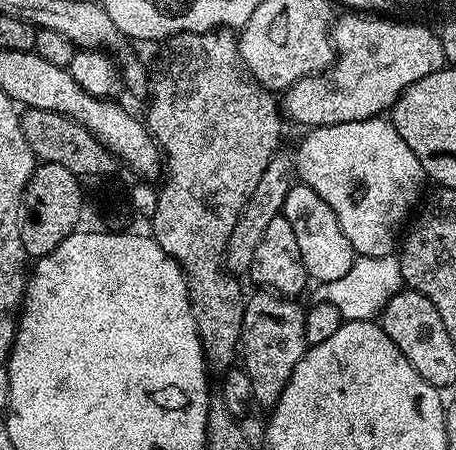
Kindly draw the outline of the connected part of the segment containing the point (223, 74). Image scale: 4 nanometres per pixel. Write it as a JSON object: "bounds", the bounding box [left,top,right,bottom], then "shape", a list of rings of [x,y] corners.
{"bounds":[146,28,282,371],"shape":[[[222,28],[211,29],[205,33],[176,33],[163,42],[162,48],[164,50],[160,53],[160,66],[157,67],[156,73],[154,69],[150,77],[152,98],[148,101],[146,124],[148,132],[152,134],[156,144],[160,146],[160,152],[166,162],[166,172],[162,177],[164,186],[161,184],[158,189],[158,208],[155,209],[154,215],[150,219],[150,225],[152,225],[150,236],[156,240],[158,247],[162,247],[162,251],[166,251],[166,255],[170,255],[178,262],[184,273],[184,282],[188,288],[194,323],[196,330],[200,333],[200,346],[204,348],[205,362],[213,370],[216,368],[220,369],[219,371],[227,371],[233,368],[235,361],[232,360],[235,357],[237,360],[240,349],[240,328],[244,318],[244,301],[242,296],[240,297],[240,285],[236,282],[239,280],[226,272],[224,252],[226,251],[226,243],[230,239],[230,231],[234,231],[234,223],[238,223],[238,215],[242,215],[242,207],[246,207],[246,199],[250,199],[254,187],[262,180],[262,171],[266,171],[266,163],[270,163],[272,156],[281,148],[280,117],[282,118],[282,109],[277,98],[276,101],[272,98],[275,97],[273,90],[261,87],[253,79],[252,74],[245,69],[243,61],[240,60],[240,43],[233,30]]]}

